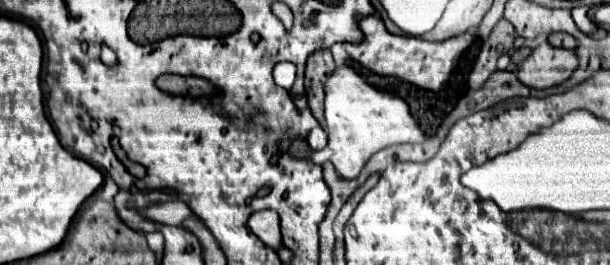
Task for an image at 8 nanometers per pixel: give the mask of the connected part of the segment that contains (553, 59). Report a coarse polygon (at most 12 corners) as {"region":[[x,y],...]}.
{"region":[[544,41],[516,75],[528,87],[546,89],[578,69],[574,51]]}

